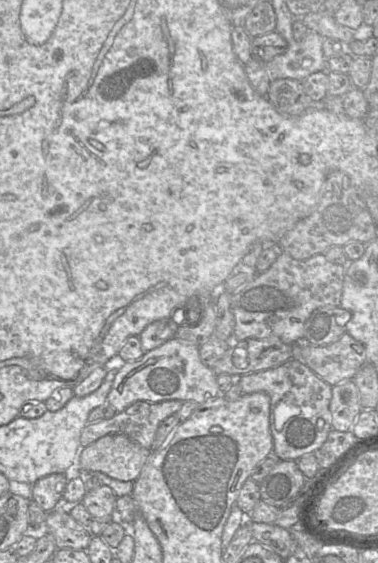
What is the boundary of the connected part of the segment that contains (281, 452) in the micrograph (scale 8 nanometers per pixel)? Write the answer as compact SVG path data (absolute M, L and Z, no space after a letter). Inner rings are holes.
M291 358L281 366L259 372L243 375L239 379L239 385L244 394L262 392L270 397L270 431L273 437L273 454L279 460L297 461L300 457L314 453L326 441L331 427L331 414L329 410L332 398L332 387L318 377L309 367L300 361ZM293 396L293 404L299 407L300 414L290 417L281 430L277 430L274 423L274 412L280 401L288 401Z

